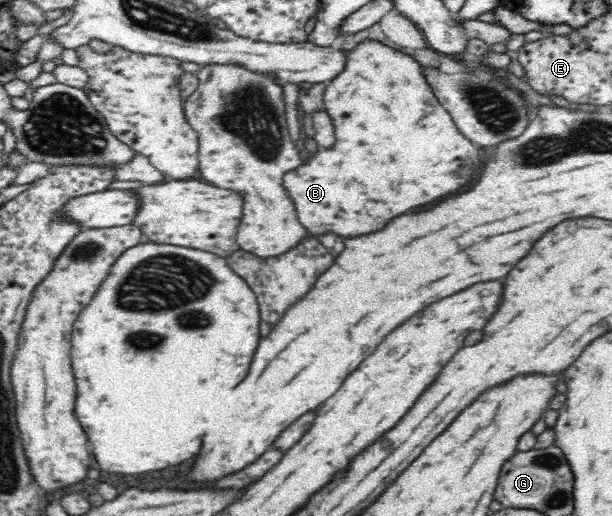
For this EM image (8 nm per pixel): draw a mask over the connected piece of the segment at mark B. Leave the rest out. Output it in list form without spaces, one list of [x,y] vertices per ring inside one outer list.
[[[366,38],[360,44],[356,44],[348,55],[346,55],[346,64],[342,68],[342,72],[338,72],[336,78],[330,80],[330,84],[325,88],[323,97],[325,110],[332,117],[335,128],[335,143],[332,148],[326,149],[319,147],[317,153],[313,157],[309,157],[306,164],[300,165],[298,168],[287,172],[283,178],[283,185],[289,192],[291,200],[294,201],[298,220],[306,227],[308,233],[314,236],[324,235],[332,232],[340,237],[360,236],[360,234],[368,234],[374,230],[380,230],[386,226],[388,220],[404,214],[404,212],[412,212],[418,210],[422,206],[428,206],[444,196],[456,194],[460,190],[464,190],[464,186],[470,186],[474,178],[478,178],[478,174],[472,174],[478,168],[478,158],[480,158],[480,148],[476,148],[470,140],[466,140],[458,128],[452,122],[451,114],[448,114],[442,104],[438,104],[438,100],[434,100],[436,96],[432,87],[428,84],[423,73],[423,66],[409,54],[390,48],[377,40]]]

